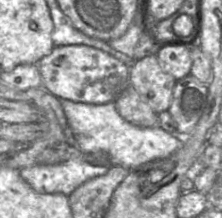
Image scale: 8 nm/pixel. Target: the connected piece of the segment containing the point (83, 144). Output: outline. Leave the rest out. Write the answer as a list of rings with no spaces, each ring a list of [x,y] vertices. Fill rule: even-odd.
[[[61,99],[61,105],[74,139],[77,142],[80,155],[59,164],[34,165],[21,169],[19,171],[20,176],[38,193],[62,193],[69,196],[86,181],[106,174],[110,167],[121,166],[131,170],[146,163],[166,158],[183,146],[183,138],[178,139],[160,126],[146,128],[127,122],[118,113],[114,102],[106,104],[87,104]]]

